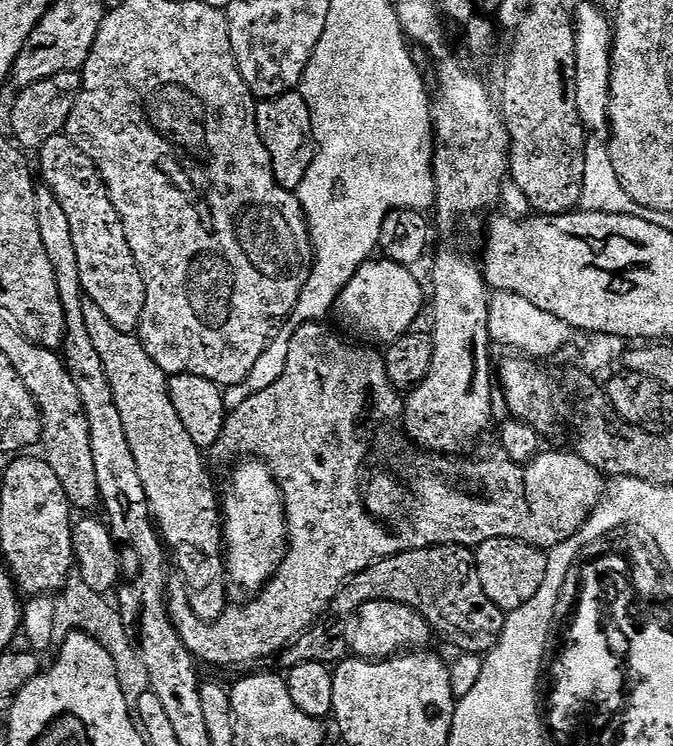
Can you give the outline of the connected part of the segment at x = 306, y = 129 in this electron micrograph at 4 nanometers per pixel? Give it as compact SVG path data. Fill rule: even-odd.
M295 91L259 101L256 106L256 125L270 154L270 166L278 186L287 192L296 192L302 186L302 178L306 178L306 170L310 170L310 162L316 157L316 135L303 96Z

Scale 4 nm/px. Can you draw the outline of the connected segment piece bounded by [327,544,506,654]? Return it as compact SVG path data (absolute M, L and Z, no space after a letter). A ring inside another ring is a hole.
M433 544L431 548L412 548L409 552L399 552L387 556L384 560L375 560L370 567L352 577L341 588L340 593L329 604L327 615L347 618L371 600L398 602L402 606L410 606L415 612L422 614L422 618L426 618L429 628L437 637L441 636L446 643L453 644L461 653L491 652L504 629L506 613L494 606L490 598L486 598L486 590L482 590L482 582L478 578L475 551L467 548L465 544Z

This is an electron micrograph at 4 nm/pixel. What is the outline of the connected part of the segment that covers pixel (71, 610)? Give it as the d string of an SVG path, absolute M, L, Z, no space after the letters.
M69 579L55 597L54 630L58 634L67 634L75 630L95 638L106 650L106 654L110 654L110 658L114 658L114 670L118 674L122 694L129 706L135 706L138 698L142 698L142 694L146 694L150 690L146 662L142 662L140 652L136 648L136 641L122 622L119 607L115 603L108 604L108 599L107 595L90 590L90 586L86 586L84 580Z

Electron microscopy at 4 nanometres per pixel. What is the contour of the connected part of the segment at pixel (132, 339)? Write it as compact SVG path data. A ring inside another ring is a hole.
M90 299L82 302L82 314L86 317L86 331L94 341L94 350L98 350L98 358L102 358L106 378L110 378L114 406L118 406L118 414L122 414L126 442L130 442L130 454L134 454L134 462L138 462L138 475L142 478L142 490L146 490L146 498L152 508L152 519L174 561L175 571L176 568L180 571L179 579L188 590L190 606L198 618L217 620L229 603L224 593L226 556L222 551L222 504L218 490L216 494L212 485L211 474L204 472L205 453L196 445L194 438L186 434L186 426L182 426L182 418L178 418L178 410L174 410L174 402L170 402L168 373L156 365L150 354L146 354L139 339L133 333L118 330L118 326L114 326L114 322L110 322L110 318L106 318L106 314L102 314Z

